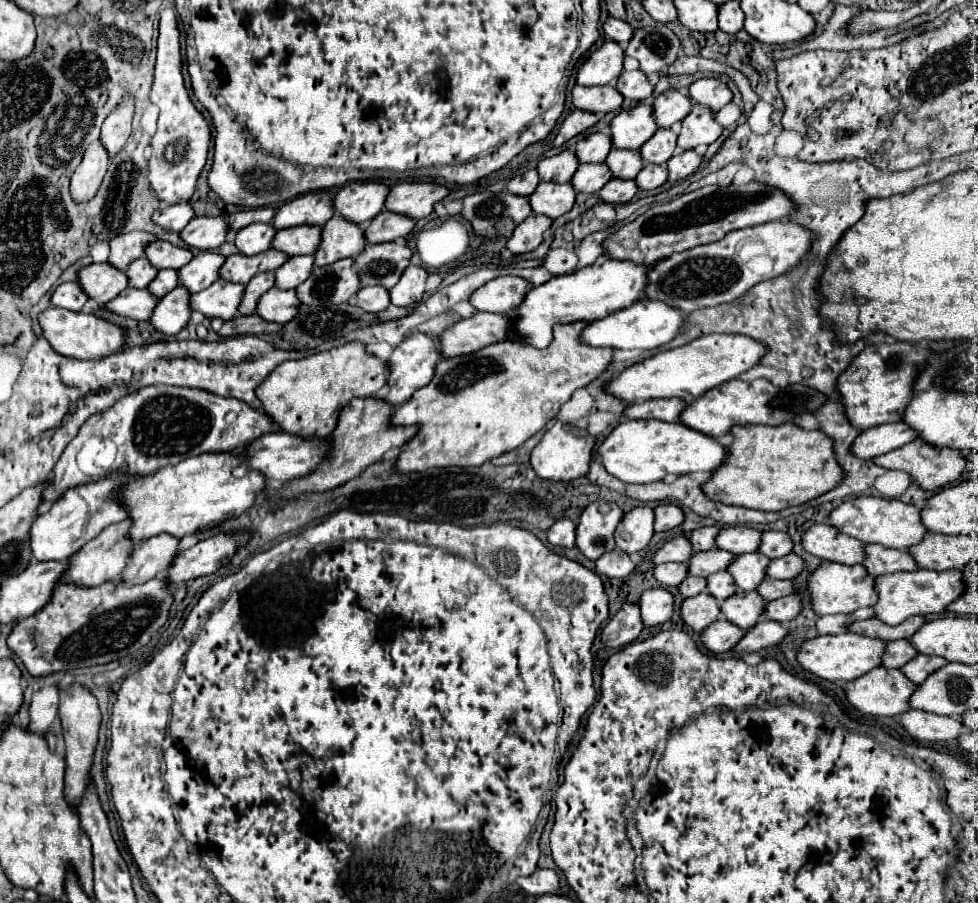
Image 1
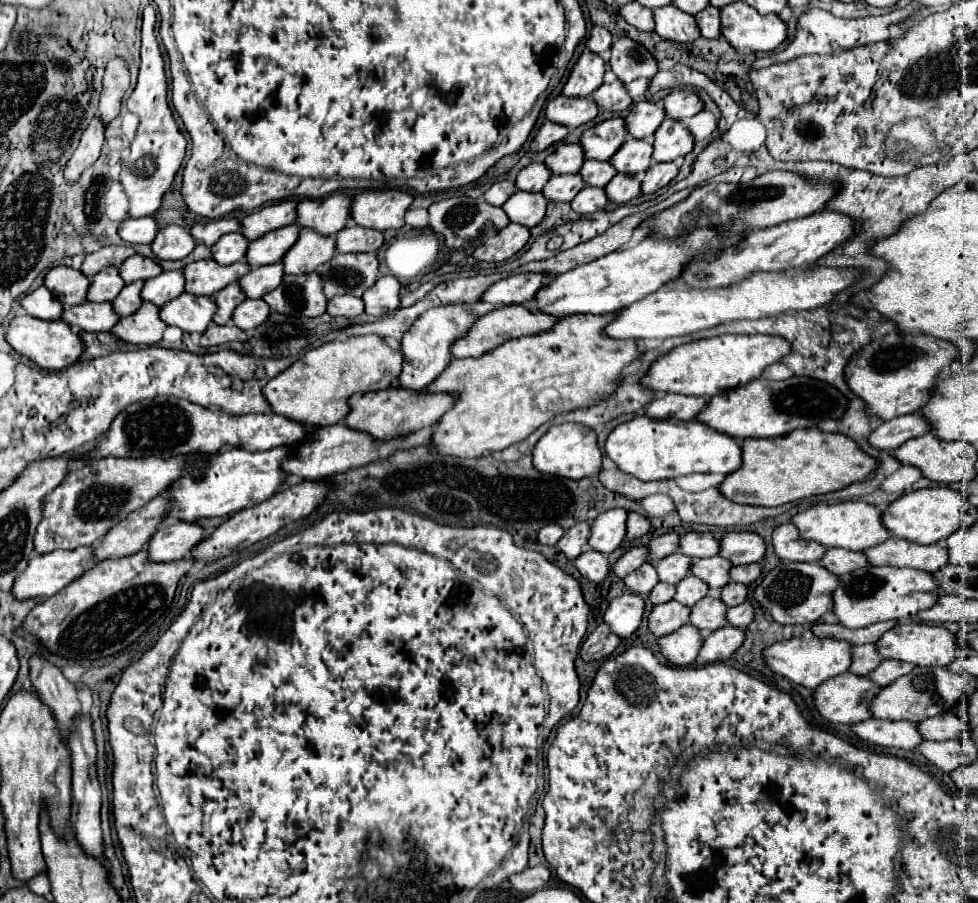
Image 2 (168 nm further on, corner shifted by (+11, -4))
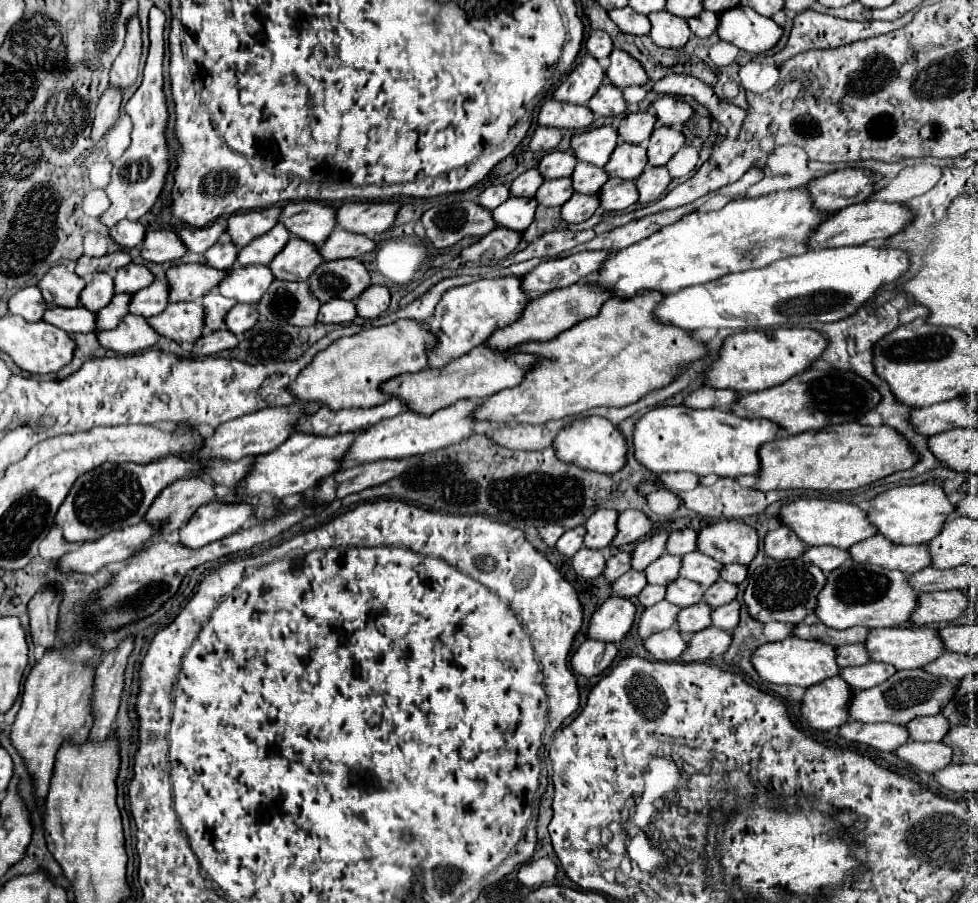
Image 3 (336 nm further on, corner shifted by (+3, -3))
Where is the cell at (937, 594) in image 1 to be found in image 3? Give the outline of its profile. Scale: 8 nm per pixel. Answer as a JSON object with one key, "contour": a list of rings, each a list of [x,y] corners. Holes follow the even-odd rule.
{"contour":[[[854,560],[832,570],[828,574],[828,582],[822,590],[822,596],[818,596],[818,618],[826,626],[838,630],[846,630],[852,626],[898,626],[908,622],[916,608],[918,594],[914,588],[910,588],[908,576],[904,572],[878,568],[874,564],[856,564]]]}

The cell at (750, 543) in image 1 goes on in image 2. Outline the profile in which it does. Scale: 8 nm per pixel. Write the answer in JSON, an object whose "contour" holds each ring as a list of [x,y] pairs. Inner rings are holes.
{"contour":[[[684,533],[680,535],[680,543],[678,543],[678,551],[692,557],[692,559],[700,559],[700,557],[712,557],[718,553],[718,539],[712,533]]]}

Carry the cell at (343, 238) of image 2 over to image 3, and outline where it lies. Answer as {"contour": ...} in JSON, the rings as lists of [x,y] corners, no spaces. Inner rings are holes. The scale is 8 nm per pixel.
{"contour":[[[336,228],[330,238],[320,246],[324,260],[340,260],[340,258],[360,258],[376,248],[376,240],[348,232],[344,228]]]}

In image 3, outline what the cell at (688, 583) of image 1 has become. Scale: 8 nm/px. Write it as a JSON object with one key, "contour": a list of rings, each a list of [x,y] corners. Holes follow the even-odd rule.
{"contour":[[[646,586],[646,590],[642,590],[642,594],[638,594],[638,600],[644,608],[654,606],[656,602],[666,598],[666,588],[664,586]]]}

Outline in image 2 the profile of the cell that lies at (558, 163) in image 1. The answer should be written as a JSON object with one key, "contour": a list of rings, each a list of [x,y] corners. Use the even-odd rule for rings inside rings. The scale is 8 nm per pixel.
{"contour":[[[530,163],[528,167],[524,167],[518,177],[516,177],[516,189],[520,191],[540,191],[548,179],[552,177],[552,173],[546,169],[544,163]]]}

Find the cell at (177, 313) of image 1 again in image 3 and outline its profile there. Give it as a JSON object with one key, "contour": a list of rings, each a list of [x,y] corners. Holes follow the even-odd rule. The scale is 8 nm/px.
{"contour":[[[128,314],[114,330],[98,332],[98,340],[104,348],[110,348],[114,352],[134,354],[152,348],[160,340],[160,334],[154,332],[144,316]]]}

